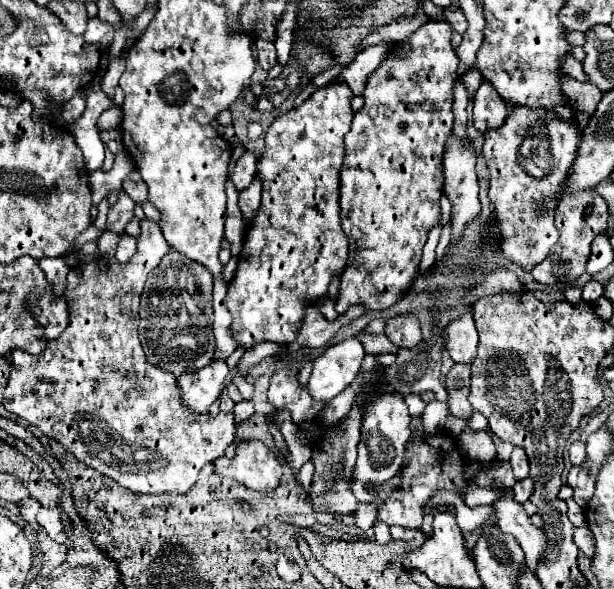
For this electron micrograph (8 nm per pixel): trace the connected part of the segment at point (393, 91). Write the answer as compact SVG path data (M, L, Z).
M430 19L406 39L402 55L386 59L366 81L364 107L354 113L352 127L346 133L346 157L340 171L342 229L350 243L350 259L340 277L338 315L346 313L354 303L364 303L370 311L382 311L406 295L418 275L428 231L440 223L440 195L444 189L442 153L454 123L452 83L458 77L458 57L450 45L452 33L454 29L448 21Z

